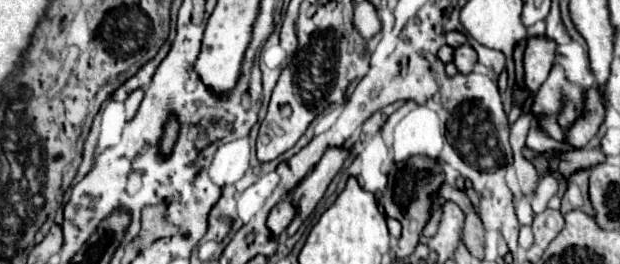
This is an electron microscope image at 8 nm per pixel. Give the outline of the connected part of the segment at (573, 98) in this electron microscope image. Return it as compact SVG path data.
M553 65L547 81L533 97L533 113L555 113L559 115L559 125L565 129L571 125L583 111L583 93L579 85L571 85L565 79L561 65Z

